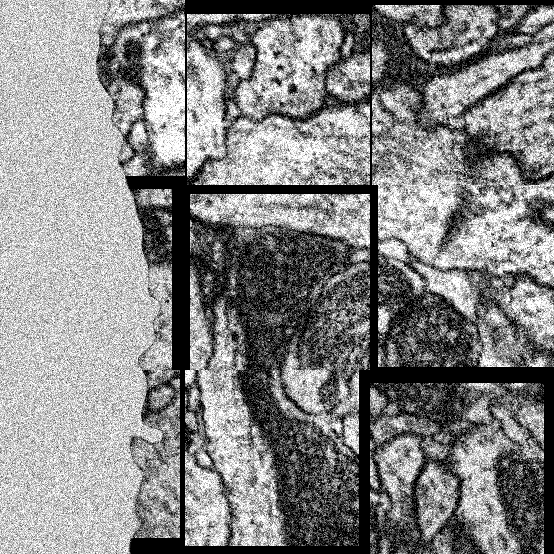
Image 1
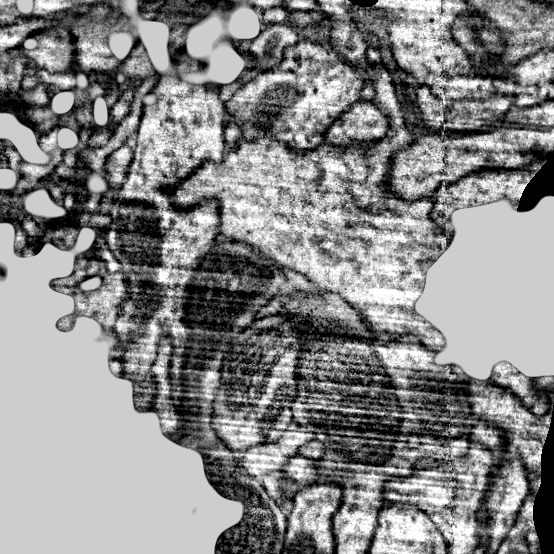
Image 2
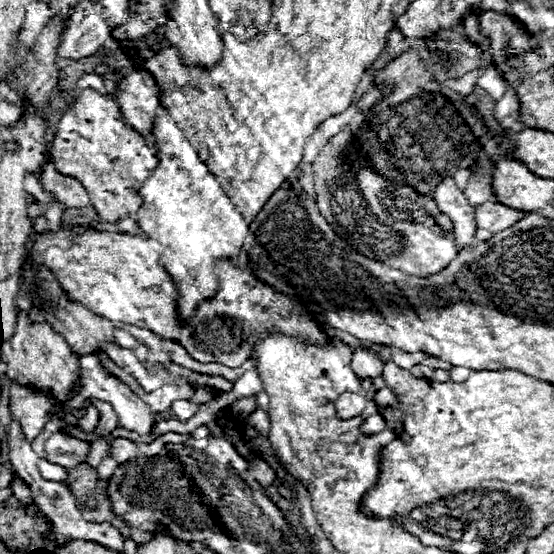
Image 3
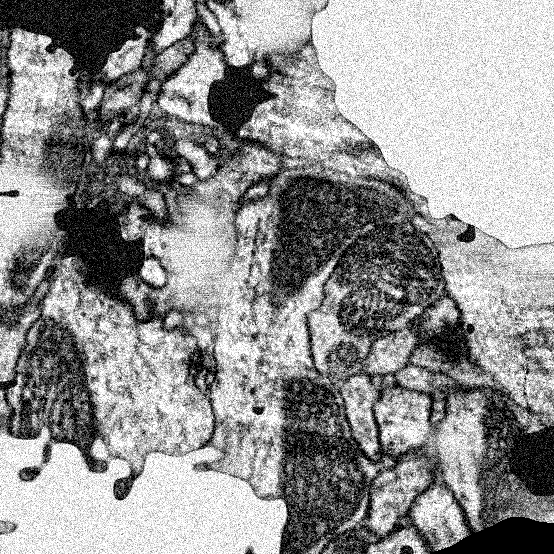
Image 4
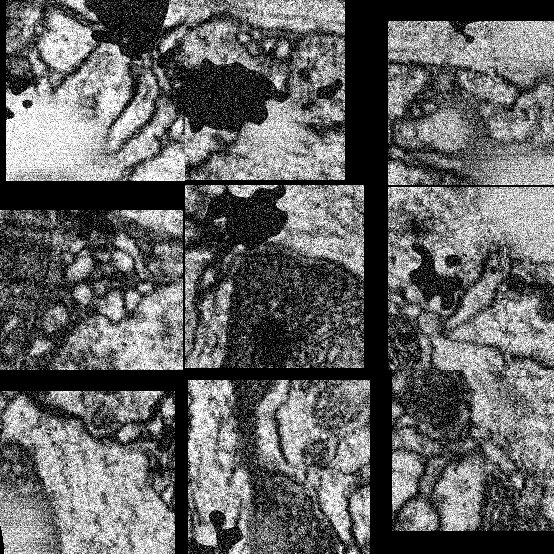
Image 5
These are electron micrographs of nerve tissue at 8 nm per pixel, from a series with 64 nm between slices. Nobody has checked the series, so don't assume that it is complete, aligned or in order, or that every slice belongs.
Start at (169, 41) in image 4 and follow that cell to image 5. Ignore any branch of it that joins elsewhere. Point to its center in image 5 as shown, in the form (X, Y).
(147, 91)

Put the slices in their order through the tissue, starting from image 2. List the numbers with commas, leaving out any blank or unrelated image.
2, 3, 1, 5, 4

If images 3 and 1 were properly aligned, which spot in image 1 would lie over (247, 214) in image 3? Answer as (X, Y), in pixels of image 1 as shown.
(288, 223)

